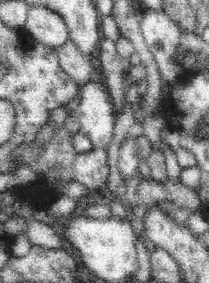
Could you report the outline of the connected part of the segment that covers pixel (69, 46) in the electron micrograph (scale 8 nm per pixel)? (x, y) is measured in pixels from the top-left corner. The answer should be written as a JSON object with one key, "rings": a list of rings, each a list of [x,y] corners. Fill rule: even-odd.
{"rings":[[[70,39],[67,43],[55,49],[57,61],[61,70],[73,80],[73,84],[81,89],[89,82],[98,79],[97,72],[91,63],[89,55],[82,54]]]}

